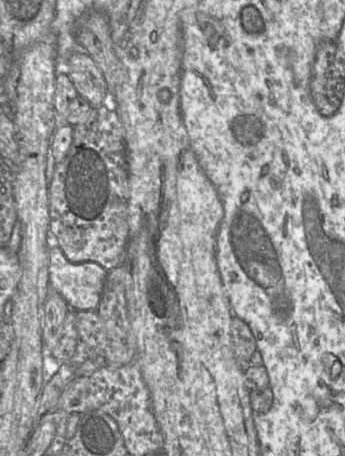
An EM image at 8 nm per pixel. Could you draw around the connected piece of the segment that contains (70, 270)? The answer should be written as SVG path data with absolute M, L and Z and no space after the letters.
M59 246L50 247L48 257L50 289L61 294L72 310L96 311L108 272L96 262L72 263L66 258Z

